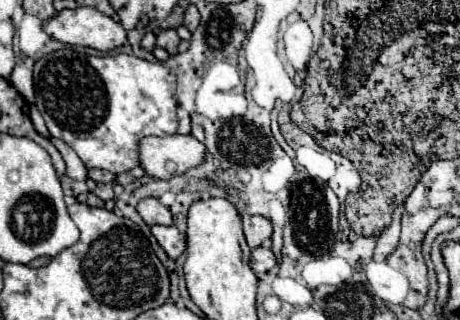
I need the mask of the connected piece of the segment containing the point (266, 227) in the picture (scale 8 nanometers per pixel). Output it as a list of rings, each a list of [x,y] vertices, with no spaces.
[[[245,216],[243,230],[245,230],[245,238],[247,238],[249,248],[261,246],[273,234],[273,226],[265,216]]]

